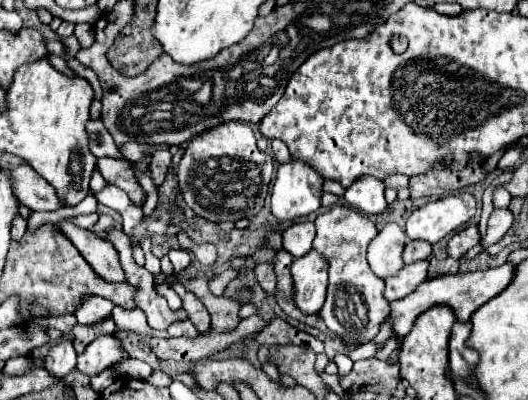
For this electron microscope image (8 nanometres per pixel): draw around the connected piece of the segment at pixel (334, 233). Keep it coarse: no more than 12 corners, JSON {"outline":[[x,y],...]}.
{"outline":[[319,214],[329,262],[321,318],[347,348],[373,342],[389,302],[365,260],[371,218]]}

